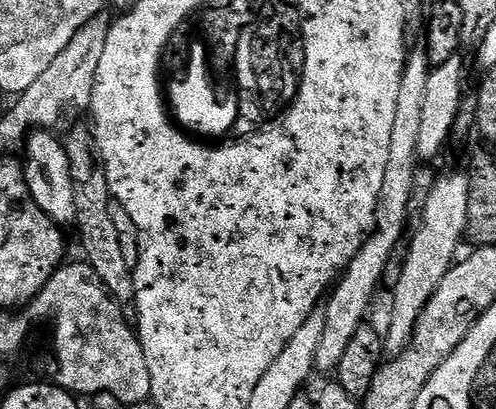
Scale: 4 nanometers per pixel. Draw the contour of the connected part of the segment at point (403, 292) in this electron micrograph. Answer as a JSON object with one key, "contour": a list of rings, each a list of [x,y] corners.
{"contour":[[[441,172],[437,176],[424,204],[424,211],[419,214],[420,226],[412,237],[412,246],[407,246],[402,279],[398,279],[391,290],[392,314],[388,317],[388,333],[386,329],[383,334],[385,354],[395,355],[408,346],[408,340],[412,338],[412,332],[418,323],[418,315],[422,315],[422,307],[430,303],[430,295],[438,291],[438,283],[442,283],[442,279],[457,260],[456,248],[459,247],[460,240],[465,240],[468,232],[466,203],[469,195],[467,172]]]}

